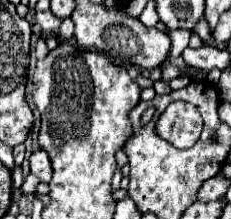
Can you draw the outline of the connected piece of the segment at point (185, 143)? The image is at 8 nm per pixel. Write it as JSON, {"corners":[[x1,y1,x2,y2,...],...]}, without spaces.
{"corners":[[174,101,156,121,156,135,178,149,188,149,198,141,202,117,198,109,186,101]]}

